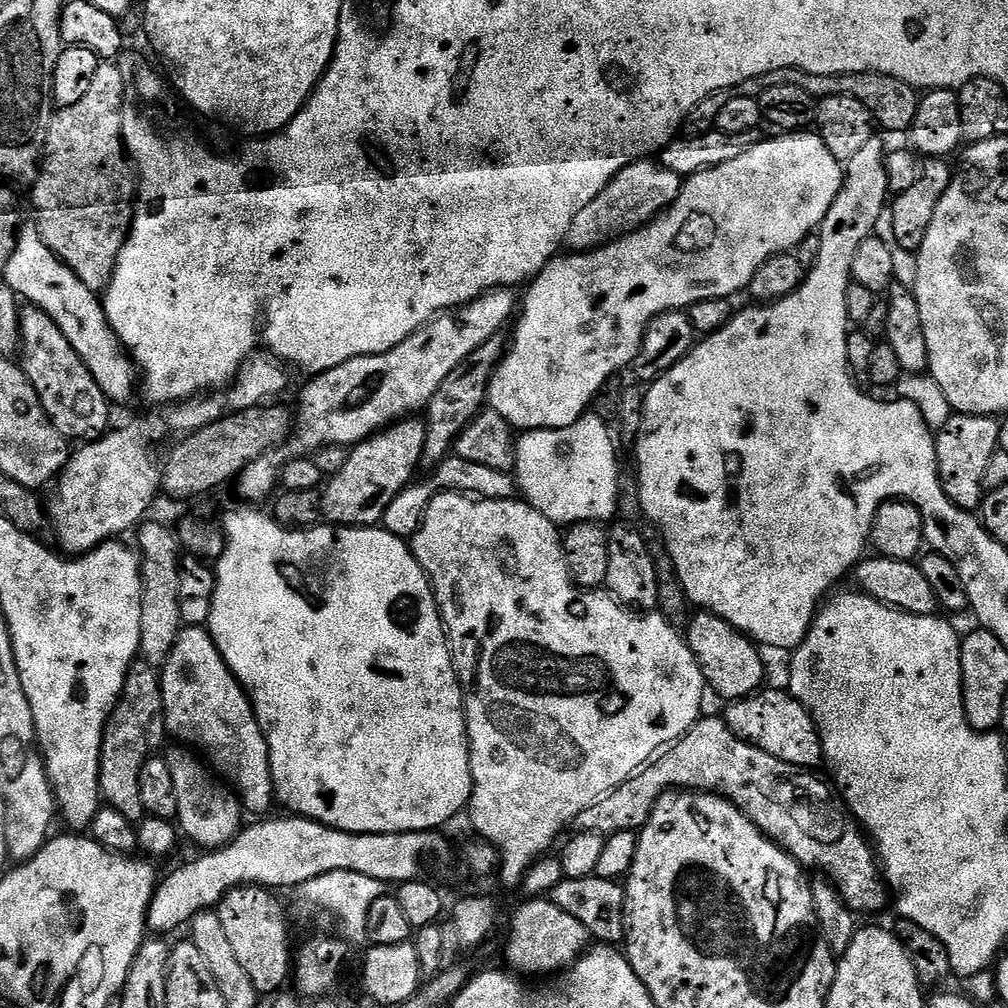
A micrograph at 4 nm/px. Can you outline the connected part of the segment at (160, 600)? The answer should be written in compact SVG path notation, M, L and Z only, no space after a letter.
M164 524L139 525L140 548L138 555L144 573L144 602L142 604L142 634L139 655L153 666L163 666L170 658L176 639L182 631L178 586L182 567L182 545L180 537Z

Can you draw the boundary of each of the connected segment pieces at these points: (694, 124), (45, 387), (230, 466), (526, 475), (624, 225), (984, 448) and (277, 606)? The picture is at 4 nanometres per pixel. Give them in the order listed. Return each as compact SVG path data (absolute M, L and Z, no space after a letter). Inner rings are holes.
M783 68L782 70L774 70L773 72L750 78L736 88L718 90L714 94L702 98L702 102L698 102L698 106L694 106L694 110L688 115L686 121L687 135L701 136L713 131L718 114L726 107L726 102L731 102L733 98L738 98L739 96L742 98L759 98L763 92L770 90L770 86L798 86L798 90L806 90L806 94L815 96L817 101L822 101L828 96L858 98L858 102L862 102L862 106L866 106L866 110L870 110L873 121L879 127L881 124L886 131L900 132L900 134L907 133L908 129L911 128L920 105L920 96L917 89L911 88L910 85L898 78L890 78L886 74L878 74L877 72L847 72L841 76L823 76L822 74L803 72L797 68Z
M21 307L18 360L50 422L54 422L65 438L72 442L91 442L109 431L113 405L105 398L98 382L94 382L94 374L86 370L86 362L78 358L74 346L66 340L66 334L58 330L54 318L50 318L50 314L41 308Z
M261 406L248 408L245 412L234 412L223 416L218 422L206 426L197 432L189 432L184 440L172 453L162 468L162 488L169 492L176 500L192 500L195 496L204 496L223 484L235 481L250 466L250 462L258 462L258 458L268 455L269 452L279 449L291 436L294 427L294 416L291 411L276 406Z
M585 414L581 416L578 422L574 422L565 428L550 428L547 430L532 430L527 433L528 444L519 443L516 448L516 466L514 469L515 483L518 485L519 491L524 491L523 499L532 507L537 508L546 518L550 518L550 522L557 526L571 526L574 524L595 524L597 522L608 522L615 512L618 512L620 502L620 477L622 469L616 465L616 444L612 441L612 436L608 433L608 428L593 414Z
M645 158L624 167L599 192L594 202L574 218L568 231L567 247L575 253L592 252L651 223L670 207L681 193L683 177L666 170L659 161Z
M953 414L948 420L947 426L935 433L936 461L938 462L938 474L942 482L942 490L946 490L946 498L950 498L950 502L954 502L954 506L958 506L967 512L975 513L980 505L984 503L986 495L984 482L986 465L990 462L990 458L994 458L994 454L1000 448L1001 427L1001 421L994 416L962 416Z
M240 506L233 512L224 516L224 528L222 527L222 551L215 561L216 589L214 590L214 606L208 619L206 628L212 640L218 646L226 666L236 675L236 680L248 694L252 701L252 708L256 711L256 721L264 731L264 737L268 743L268 757L272 767L272 787L277 801L280 800L288 808L293 808L293 813L301 817L318 820L321 824L327 824L330 828L340 828L343 832L430 832L443 829L443 824L448 824L460 811L469 807L472 798L472 767L470 766L470 754L468 753L468 723L464 717L464 689L460 687L460 677L456 671L456 663L452 661L452 646L448 643L448 634L444 627L444 617L440 614L440 603L436 601L436 594L432 591L432 582L424 573L416 557L412 555L411 547L403 539L393 533L385 531L383 527L370 528L342 528L339 526L317 526L297 530L285 528L271 515L264 512L255 512L255 507Z

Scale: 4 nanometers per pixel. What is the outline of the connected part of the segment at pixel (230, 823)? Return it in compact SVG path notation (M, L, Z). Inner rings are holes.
M184 746L175 747L167 749L166 759L174 778L174 791L178 793L176 820L179 831L183 835L185 832L194 843L201 844L201 849L222 848L235 840L242 831L246 817L242 801L223 779L214 775L213 769L195 751Z

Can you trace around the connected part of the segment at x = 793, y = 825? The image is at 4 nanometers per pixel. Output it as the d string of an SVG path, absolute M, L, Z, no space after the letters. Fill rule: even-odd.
M719 715L712 716L709 720L701 718L663 755L653 759L635 776L612 789L610 794L594 802L594 806L582 810L582 814L578 814L578 818L574 821L574 828L576 832L597 832L599 836L605 838L613 836L616 832L636 832L644 827L658 798L664 792L695 790L719 794L730 801L737 810L746 813L758 831L791 854L805 869L817 868L820 871L817 873L831 880L838 894L846 902L846 906L853 912L863 914L882 911L887 904L889 907L890 889L882 875L882 865L875 847L870 843L856 817L835 795L832 797L828 793L826 785L819 784L812 776L815 775L798 774L797 769L774 758L774 754L766 754L766 750L758 750L753 744L747 744L745 740L732 733L728 723Z

